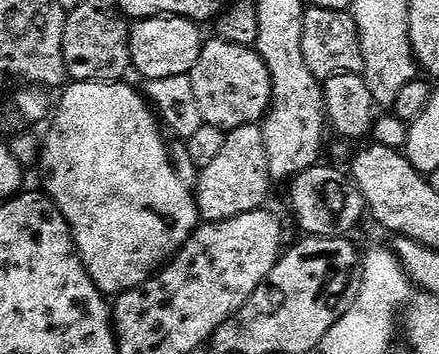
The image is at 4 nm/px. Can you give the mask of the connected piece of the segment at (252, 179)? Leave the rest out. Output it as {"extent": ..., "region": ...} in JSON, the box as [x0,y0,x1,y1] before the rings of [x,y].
{"extent":[193,123,273,223],"region":[[[250,123],[227,132],[221,153],[199,173],[199,183],[193,190],[199,217],[203,223],[220,223],[241,213],[258,211],[267,199],[267,186],[273,180],[269,173],[262,126]]]}

